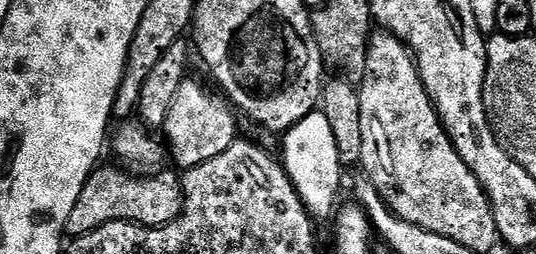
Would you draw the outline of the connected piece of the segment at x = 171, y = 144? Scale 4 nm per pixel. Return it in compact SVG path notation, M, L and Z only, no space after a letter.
M186 78L183 86L179 86L171 102L171 110L167 110L167 122L163 129L168 155L181 170L211 162L211 158L219 158L219 154L223 154L223 150L230 148L239 138L234 113L224 103L221 105L199 81L193 79Z

